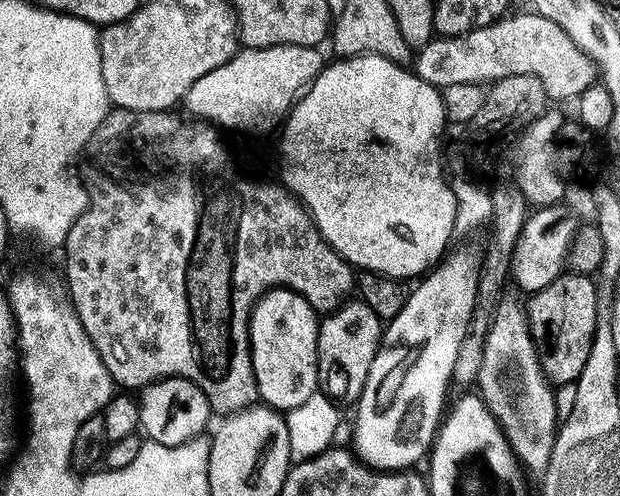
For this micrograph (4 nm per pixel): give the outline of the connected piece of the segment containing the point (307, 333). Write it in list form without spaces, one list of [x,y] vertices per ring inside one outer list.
[[[287,288],[267,290],[253,306],[248,319],[248,341],[252,344],[252,367],[258,384],[258,398],[265,406],[271,406],[279,412],[298,408],[309,396],[318,393],[318,364],[316,363],[316,345],[320,322],[318,311],[302,297]]]

